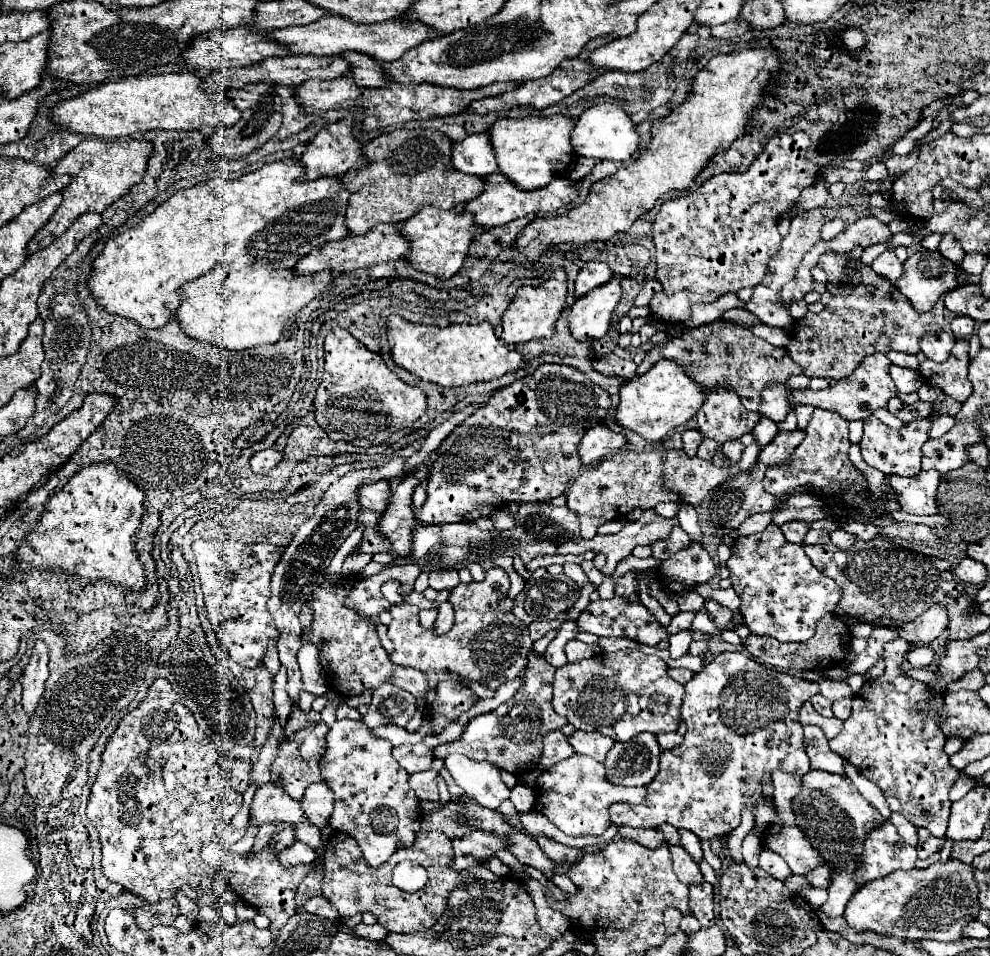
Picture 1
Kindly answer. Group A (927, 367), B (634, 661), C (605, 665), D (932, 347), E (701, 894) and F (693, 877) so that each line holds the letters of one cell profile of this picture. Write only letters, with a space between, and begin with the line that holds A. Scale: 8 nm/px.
A
B C
D
E
F

